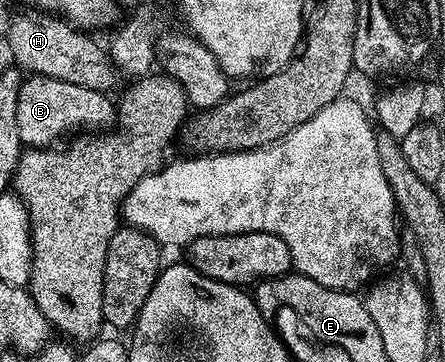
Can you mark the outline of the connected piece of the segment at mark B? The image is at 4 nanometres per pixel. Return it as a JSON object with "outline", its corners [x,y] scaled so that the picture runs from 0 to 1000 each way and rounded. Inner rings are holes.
{"outline":[[[72,207],[56,215],[40,262],[40,367],[47,398],[63,412],[108,412],[133,398],[126,392],[142,373],[178,351],[249,354],[263,337],[265,307],[243,271],[231,251],[193,246],[193,235],[157,235],[157,224],[130,224],[121,213]]]}

